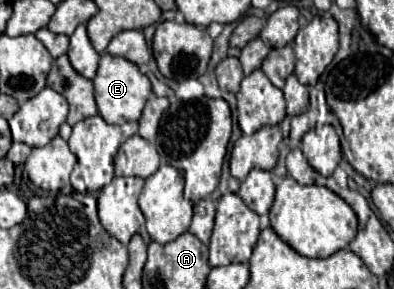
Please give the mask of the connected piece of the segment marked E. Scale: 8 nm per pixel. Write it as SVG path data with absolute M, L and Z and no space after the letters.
M111 53L101 55L97 75L93 77L93 85L95 85L95 101L97 101L99 115L107 123L117 123L117 125L127 123L127 121L137 121L147 103L147 97L151 95L151 83L137 69L137 65L123 57L115 57Z

